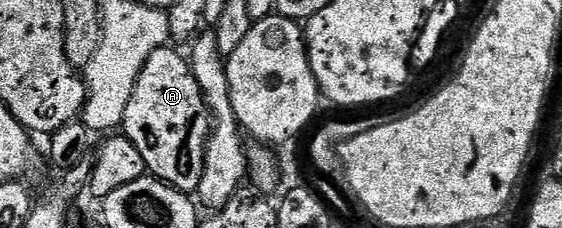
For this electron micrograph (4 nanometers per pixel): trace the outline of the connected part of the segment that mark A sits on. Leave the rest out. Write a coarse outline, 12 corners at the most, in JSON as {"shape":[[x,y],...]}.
{"shape":[[171,45],[145,61],[121,131],[195,193],[213,116]]}

